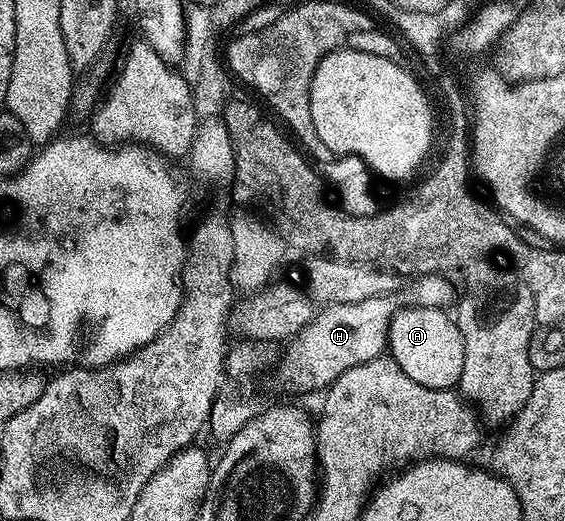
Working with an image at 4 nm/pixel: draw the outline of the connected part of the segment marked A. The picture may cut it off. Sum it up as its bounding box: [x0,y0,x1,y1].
[387,307,465,389]

